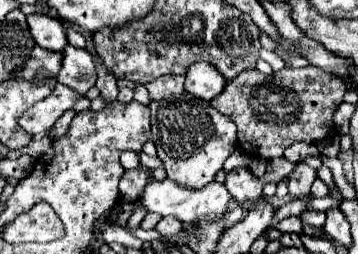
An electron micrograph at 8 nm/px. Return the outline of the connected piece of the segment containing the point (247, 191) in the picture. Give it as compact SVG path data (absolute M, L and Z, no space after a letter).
M237 168L233 172L227 174L227 190L233 196L235 202L243 204L245 200L259 200L261 192L263 192L263 184L265 184L265 176L263 178L255 178L251 174L251 170L247 168Z

